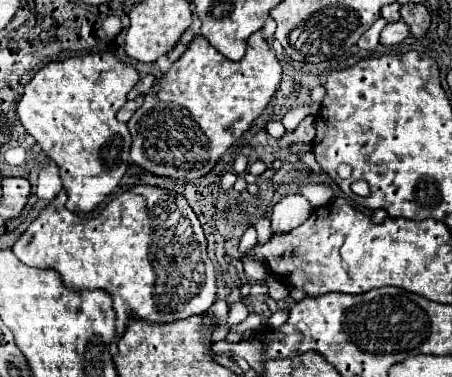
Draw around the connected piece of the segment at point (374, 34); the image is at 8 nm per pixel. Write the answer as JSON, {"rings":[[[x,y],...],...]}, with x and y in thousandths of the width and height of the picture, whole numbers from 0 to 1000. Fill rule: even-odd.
{"rings":[[[841,45],[836,56],[827,56],[827,66],[792,103],[792,125],[801,125],[801,130],[827,130],[836,119],[841,88],[845,88],[845,77],[854,66],[858,66],[858,56],[850,56],[850,45]]]}

